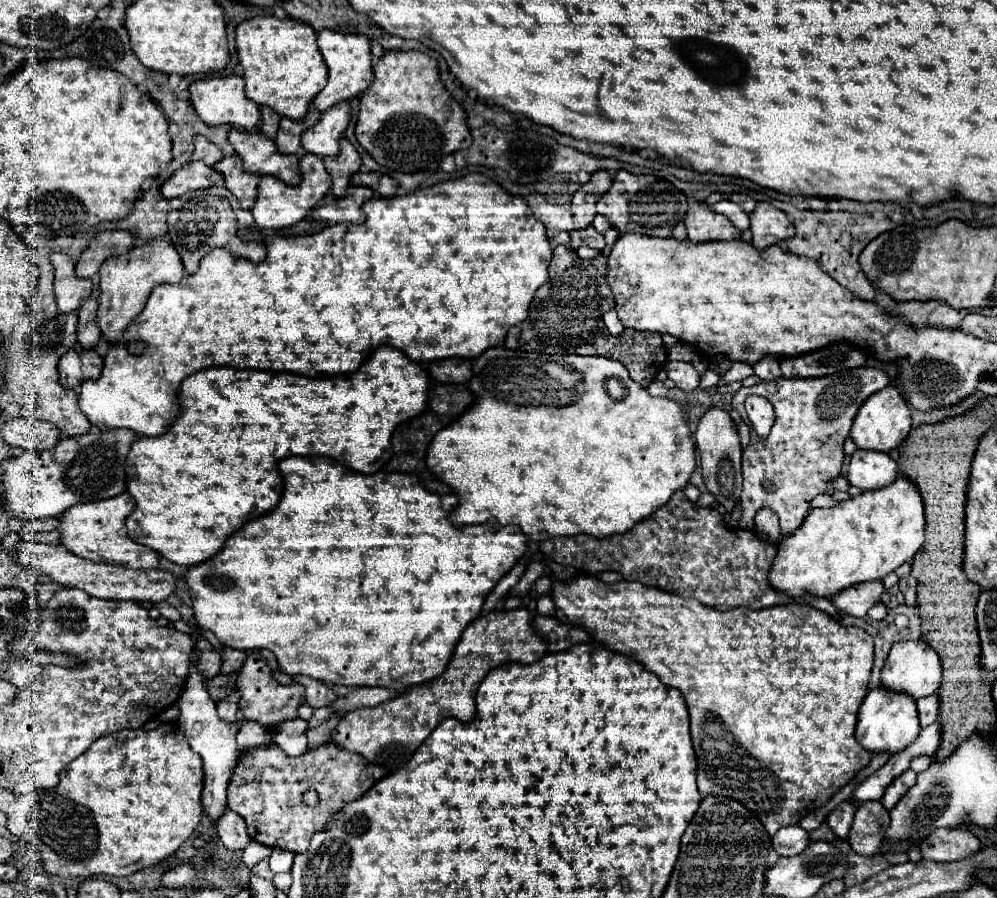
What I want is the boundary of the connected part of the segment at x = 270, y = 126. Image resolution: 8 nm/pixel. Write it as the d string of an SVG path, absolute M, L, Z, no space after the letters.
M262 106L262 132L268 136L268 138L276 138L276 130L280 126L280 114L276 114L272 108L268 106Z

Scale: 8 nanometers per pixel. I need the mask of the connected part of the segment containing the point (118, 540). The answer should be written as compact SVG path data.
M120 494L108 500L88 504L76 504L60 516L60 534L62 534L60 544L64 544L76 556L90 558L94 562L112 562L128 568L158 568L160 564L158 552L152 552L148 546L142 546L132 538L128 538L126 516L132 514L132 510L134 502L130 494Z

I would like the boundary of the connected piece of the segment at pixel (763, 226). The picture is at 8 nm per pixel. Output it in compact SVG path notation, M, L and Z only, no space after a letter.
M760 202L750 214L750 222L750 230L754 234L752 246L756 250L764 250L772 244L788 240L794 234L794 226L788 216L782 210L774 208L770 202Z

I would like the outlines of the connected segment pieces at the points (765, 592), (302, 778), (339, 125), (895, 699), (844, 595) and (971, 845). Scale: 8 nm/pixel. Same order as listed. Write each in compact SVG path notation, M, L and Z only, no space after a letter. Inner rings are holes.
M676 492L666 506L626 534L604 540L586 534L576 538L550 538L540 544L540 550L550 560L574 566L580 572L620 572L628 582L668 590L682 598L696 598L708 608L732 610L744 606L762 610L790 602L788 596L778 594L768 584L768 570L772 568L776 546L762 542L750 530L746 536L738 536L738 530L726 530L716 510L696 508L684 498L684 492Z
M326 742L318 748L308 748L302 756L296 756L296 758L290 758L276 744L270 744L266 748L250 748L250 750L242 752L238 766L234 768L234 774L230 778L228 808L244 818L252 840L272 846L272 848L284 848L290 852L306 852L314 832L324 830L326 822L338 810L342 810L342 806L360 798L366 790L370 790L386 774L388 774L388 770L380 770L380 766L368 766L368 762L364 762L364 758L360 758L360 754L340 750L338 746L332 746L332 742ZM308 790L314 790L318 794L316 806L304 804L302 796Z
M340 102L326 110L320 122L302 134L302 148L308 154L336 156L340 152L340 138L350 124L350 102Z
M882 686L872 688L860 708L858 726L856 726L856 740L870 752L888 752L896 754L904 750L908 744L916 740L920 732L918 714L916 714L916 700L908 698L908 694L888 694Z
M874 580L874 582L864 582L840 592L836 598L832 598L832 602L842 614L862 618L866 616L868 608L882 602L884 592L886 592L884 584L880 580Z
M934 830L920 846L922 858L952 862L980 850L980 840L968 830Z

